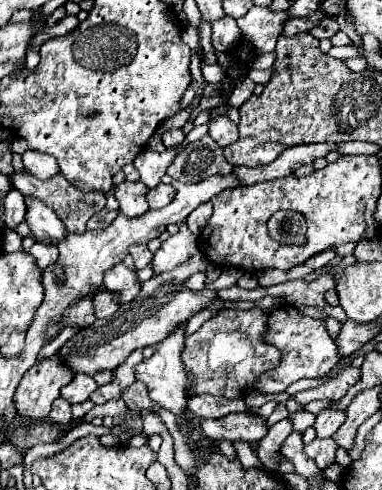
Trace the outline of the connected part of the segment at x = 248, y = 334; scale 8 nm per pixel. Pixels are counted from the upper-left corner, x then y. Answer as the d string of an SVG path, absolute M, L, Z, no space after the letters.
M222 309L212 319L208 319L196 333L186 337L186 349L182 353L182 361L186 371L194 373L192 389L210 395L222 395L228 399L238 397L240 393L252 391L256 379L274 369L280 361L278 349L266 345L264 331L266 331L268 315L262 309Z

